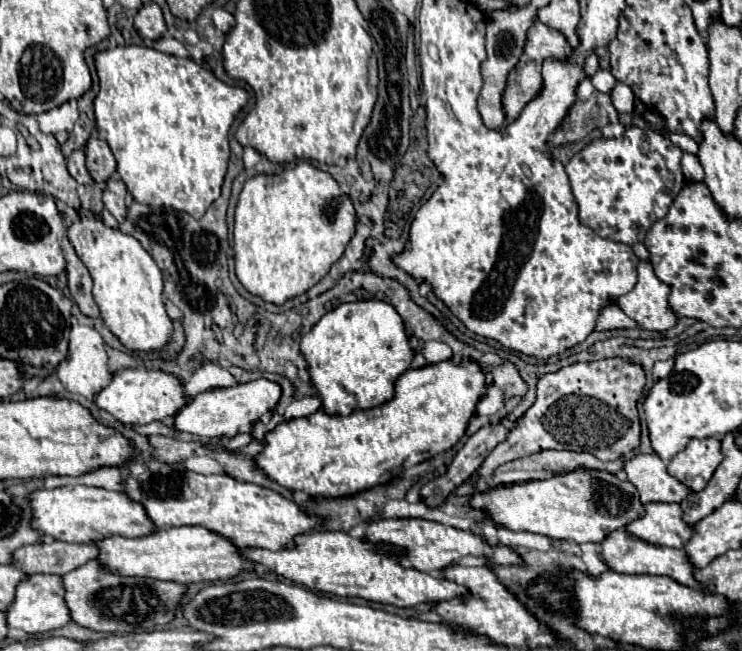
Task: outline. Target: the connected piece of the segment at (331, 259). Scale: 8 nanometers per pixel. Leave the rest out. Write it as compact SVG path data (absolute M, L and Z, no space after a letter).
M300 162L274 176L250 178L236 204L234 262L240 284L264 302L282 306L322 280L354 236L356 212L338 182Z

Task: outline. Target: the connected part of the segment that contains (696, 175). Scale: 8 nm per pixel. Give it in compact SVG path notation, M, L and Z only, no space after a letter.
M684 154L682 158L682 172L686 176L688 182L702 182L704 180L704 170L702 164L698 162L698 158L694 154Z

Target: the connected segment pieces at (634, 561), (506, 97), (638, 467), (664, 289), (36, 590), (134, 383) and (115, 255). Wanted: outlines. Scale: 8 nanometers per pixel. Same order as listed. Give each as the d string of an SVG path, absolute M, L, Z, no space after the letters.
M614 530L614 534L610 534L610 538L606 538L606 542L600 542L600 558L602 562L614 570L614 572L622 572L622 574L656 574L656 576L668 576L674 582L694 588L698 590L700 584L694 580L694 568L688 562L684 550L678 548L668 548L668 546L658 546L658 544L650 544L644 542L632 534L628 534L626 530Z
M536 18L534 24L532 24L530 30L528 30L524 52L522 52L518 64L510 70L510 74L508 74L508 78L506 78L506 88L504 88L504 94L502 94L502 108L504 108L504 114L506 114L506 120L508 120L508 122L514 122L514 120L518 118L518 114L522 112L522 108L542 92L542 72L540 72L540 70L542 70L542 62L544 62L546 58L566 60L568 56L570 56L568 38L566 38L560 30L548 28L546 24L542 24L542 22Z
M636 454L624 462L626 480L632 482L644 504L682 502L690 490L666 472L666 464L656 454Z
M648 260L638 262L638 282L636 286L616 300L620 310L638 322L642 330L664 332L672 328L678 320L674 310L670 310L668 294L670 286L656 278Z
M32 574L16 586L14 602L12 602L10 610L6 610L6 624L10 628L22 628L28 634L42 634L42 632L62 628L68 622L70 622L70 612L64 602L64 588L62 588L62 580L58 576Z
M124 368L114 372L108 386L104 386L96 396L94 404L110 412L124 426L142 426L154 420L164 420L174 416L190 398L184 394L182 384L166 372L148 368Z
M86 210L80 212L80 222L68 228L68 238L94 280L94 302L110 332L132 352L162 350L170 342L174 328L164 308L162 272L152 256L138 240L108 228Z

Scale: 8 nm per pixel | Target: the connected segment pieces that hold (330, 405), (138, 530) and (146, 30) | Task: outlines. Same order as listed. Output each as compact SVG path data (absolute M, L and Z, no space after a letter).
M380 300L350 302L324 314L320 322L302 336L300 354L308 364L310 382L320 394L322 410L330 416L348 416L354 410L368 410L388 402L394 396L394 382L410 368L414 358L414 350L410 348L402 318L390 304Z
M62 486L54 490L34 490L28 494L30 502L30 526L40 534L52 536L54 540L62 542L78 542L88 544L96 542L106 536L126 536L136 538L142 534L150 534L154 524L150 522L146 510L130 500L124 492L110 492L104 488L90 488L90 486Z
M156 4L142 6L134 18L134 28L144 40L158 40L160 36L166 34L162 10Z

